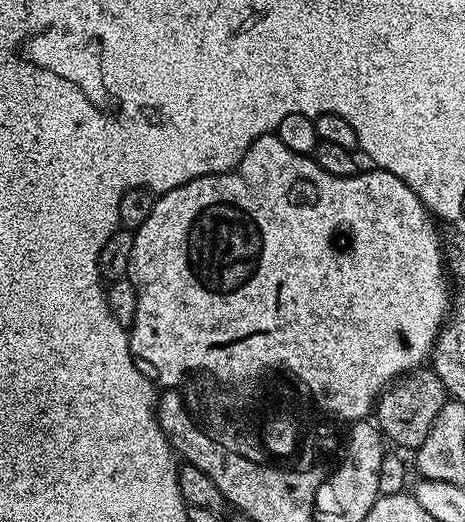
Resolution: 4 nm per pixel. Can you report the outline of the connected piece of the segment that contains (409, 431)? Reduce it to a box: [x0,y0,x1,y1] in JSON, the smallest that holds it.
[375,366,447,450]

